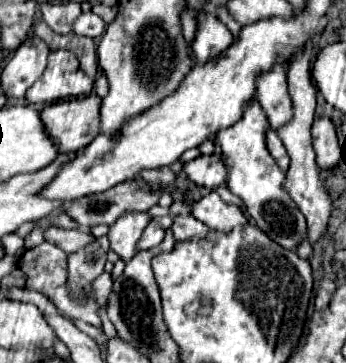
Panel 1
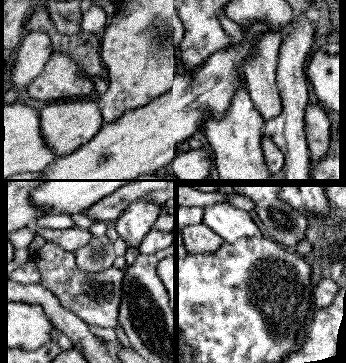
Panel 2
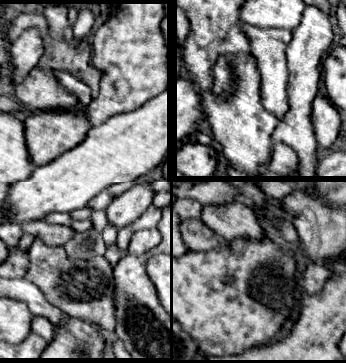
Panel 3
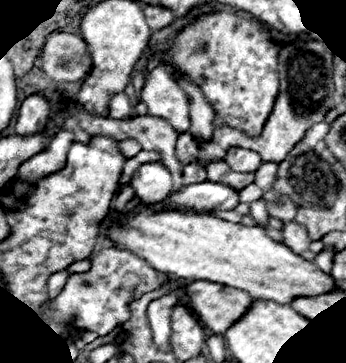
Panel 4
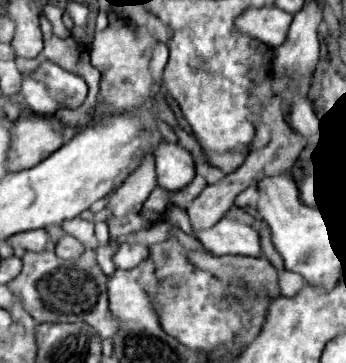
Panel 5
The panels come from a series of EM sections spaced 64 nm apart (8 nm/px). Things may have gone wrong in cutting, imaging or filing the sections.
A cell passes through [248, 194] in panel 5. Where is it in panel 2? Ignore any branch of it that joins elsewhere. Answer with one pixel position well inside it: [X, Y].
[287, 130]

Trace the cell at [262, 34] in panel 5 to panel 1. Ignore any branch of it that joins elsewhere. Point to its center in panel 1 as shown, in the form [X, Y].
[246, 9]

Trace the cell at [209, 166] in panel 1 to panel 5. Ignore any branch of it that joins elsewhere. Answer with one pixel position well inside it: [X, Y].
[175, 167]

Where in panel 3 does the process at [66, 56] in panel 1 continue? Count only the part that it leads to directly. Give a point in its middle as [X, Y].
[39, 92]

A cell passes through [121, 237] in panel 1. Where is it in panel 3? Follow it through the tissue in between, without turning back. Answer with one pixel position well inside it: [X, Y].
[137, 199]

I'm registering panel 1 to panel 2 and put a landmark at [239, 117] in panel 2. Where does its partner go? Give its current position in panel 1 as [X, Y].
[246, 120]

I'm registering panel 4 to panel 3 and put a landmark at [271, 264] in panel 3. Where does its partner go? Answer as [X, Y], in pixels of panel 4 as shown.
[173, 51]

